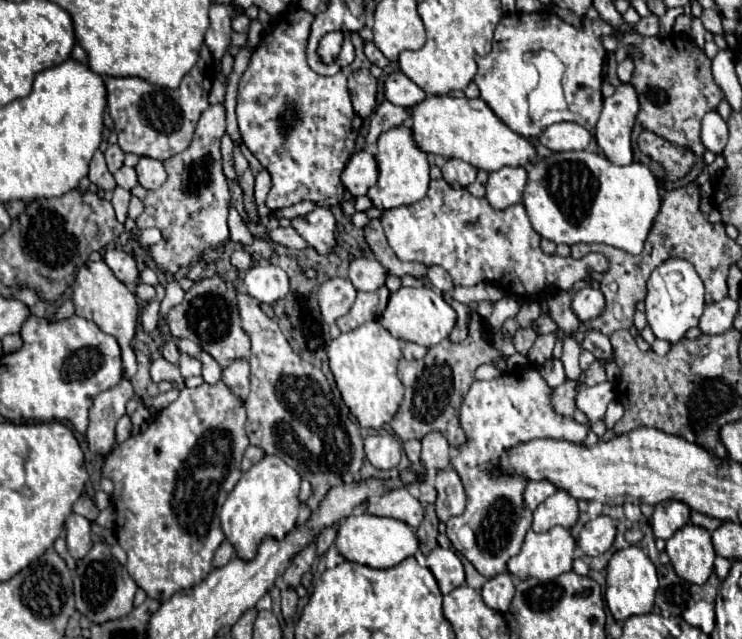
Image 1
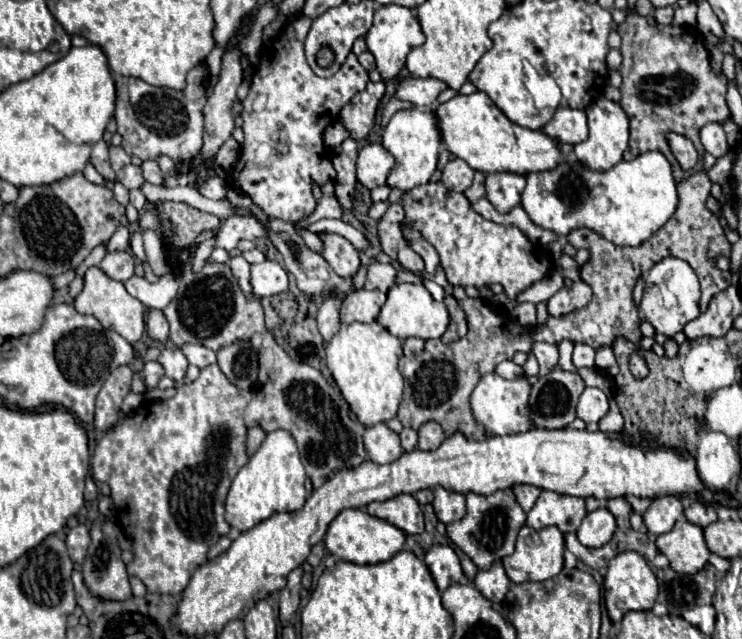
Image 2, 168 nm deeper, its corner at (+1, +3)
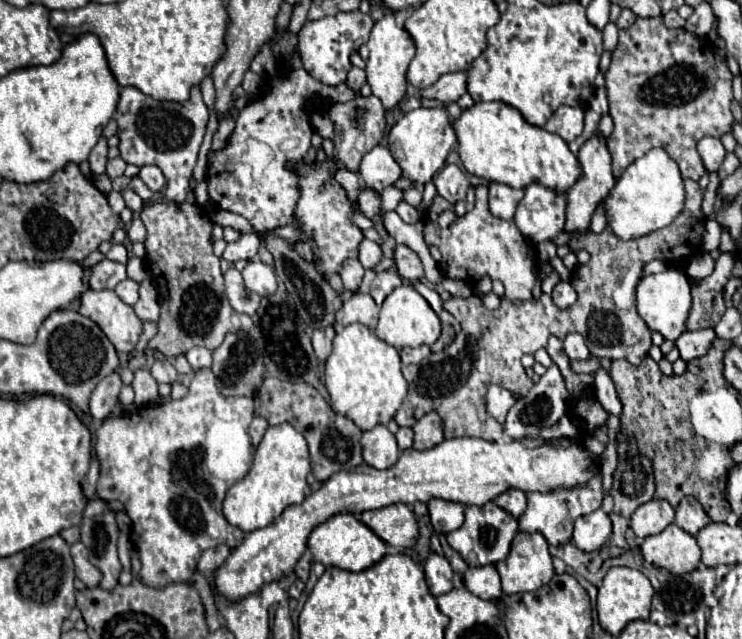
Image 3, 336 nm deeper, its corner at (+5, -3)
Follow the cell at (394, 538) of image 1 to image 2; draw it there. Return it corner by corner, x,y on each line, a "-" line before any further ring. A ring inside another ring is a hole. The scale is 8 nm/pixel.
342,510
328,526
328,532
324,536
324,544
330,554
338,556
340,560
348,560
354,564
378,564
386,562
392,556
396,556
404,544
406,534
400,532
394,524
388,524
386,520
380,520
376,516
370,516
364,510

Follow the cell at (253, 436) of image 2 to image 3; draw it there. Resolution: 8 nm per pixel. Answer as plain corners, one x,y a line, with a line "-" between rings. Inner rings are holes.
256,416
256,418
250,422
248,434
250,434
250,438
252,438
252,444
254,444
254,446
258,446
258,444
260,444
260,440
262,440
262,436
264,436
266,428
268,428
268,422
266,422
264,418
260,418
260,416

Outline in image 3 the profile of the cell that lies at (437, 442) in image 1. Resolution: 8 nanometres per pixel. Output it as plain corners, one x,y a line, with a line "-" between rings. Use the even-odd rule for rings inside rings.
428,412
420,422
414,426
414,448
428,450
444,440
444,426
442,418
436,412

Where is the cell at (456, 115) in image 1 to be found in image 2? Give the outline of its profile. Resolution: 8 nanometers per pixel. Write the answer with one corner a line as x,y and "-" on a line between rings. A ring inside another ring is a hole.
474,92
470,96
458,94
452,100
436,108
436,118
440,126
440,136
446,148
466,160
474,170
488,172
516,172
530,174
552,170
560,162
558,142
546,136
542,130
528,130
510,122
504,112
484,94

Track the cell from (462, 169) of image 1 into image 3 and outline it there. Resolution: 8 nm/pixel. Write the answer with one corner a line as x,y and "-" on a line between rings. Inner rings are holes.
446,164
434,178
434,186
442,198
446,198
450,204
456,204
458,200
466,198
470,182
458,166

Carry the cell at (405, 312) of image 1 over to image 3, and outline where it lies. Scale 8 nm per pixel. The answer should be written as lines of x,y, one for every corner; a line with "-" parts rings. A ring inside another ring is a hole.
402,284
396,290
392,290
392,294
386,296
380,308
376,336
398,350
404,346
422,346
422,344
432,346
440,336
440,320
436,312
430,308
430,304
410,284

